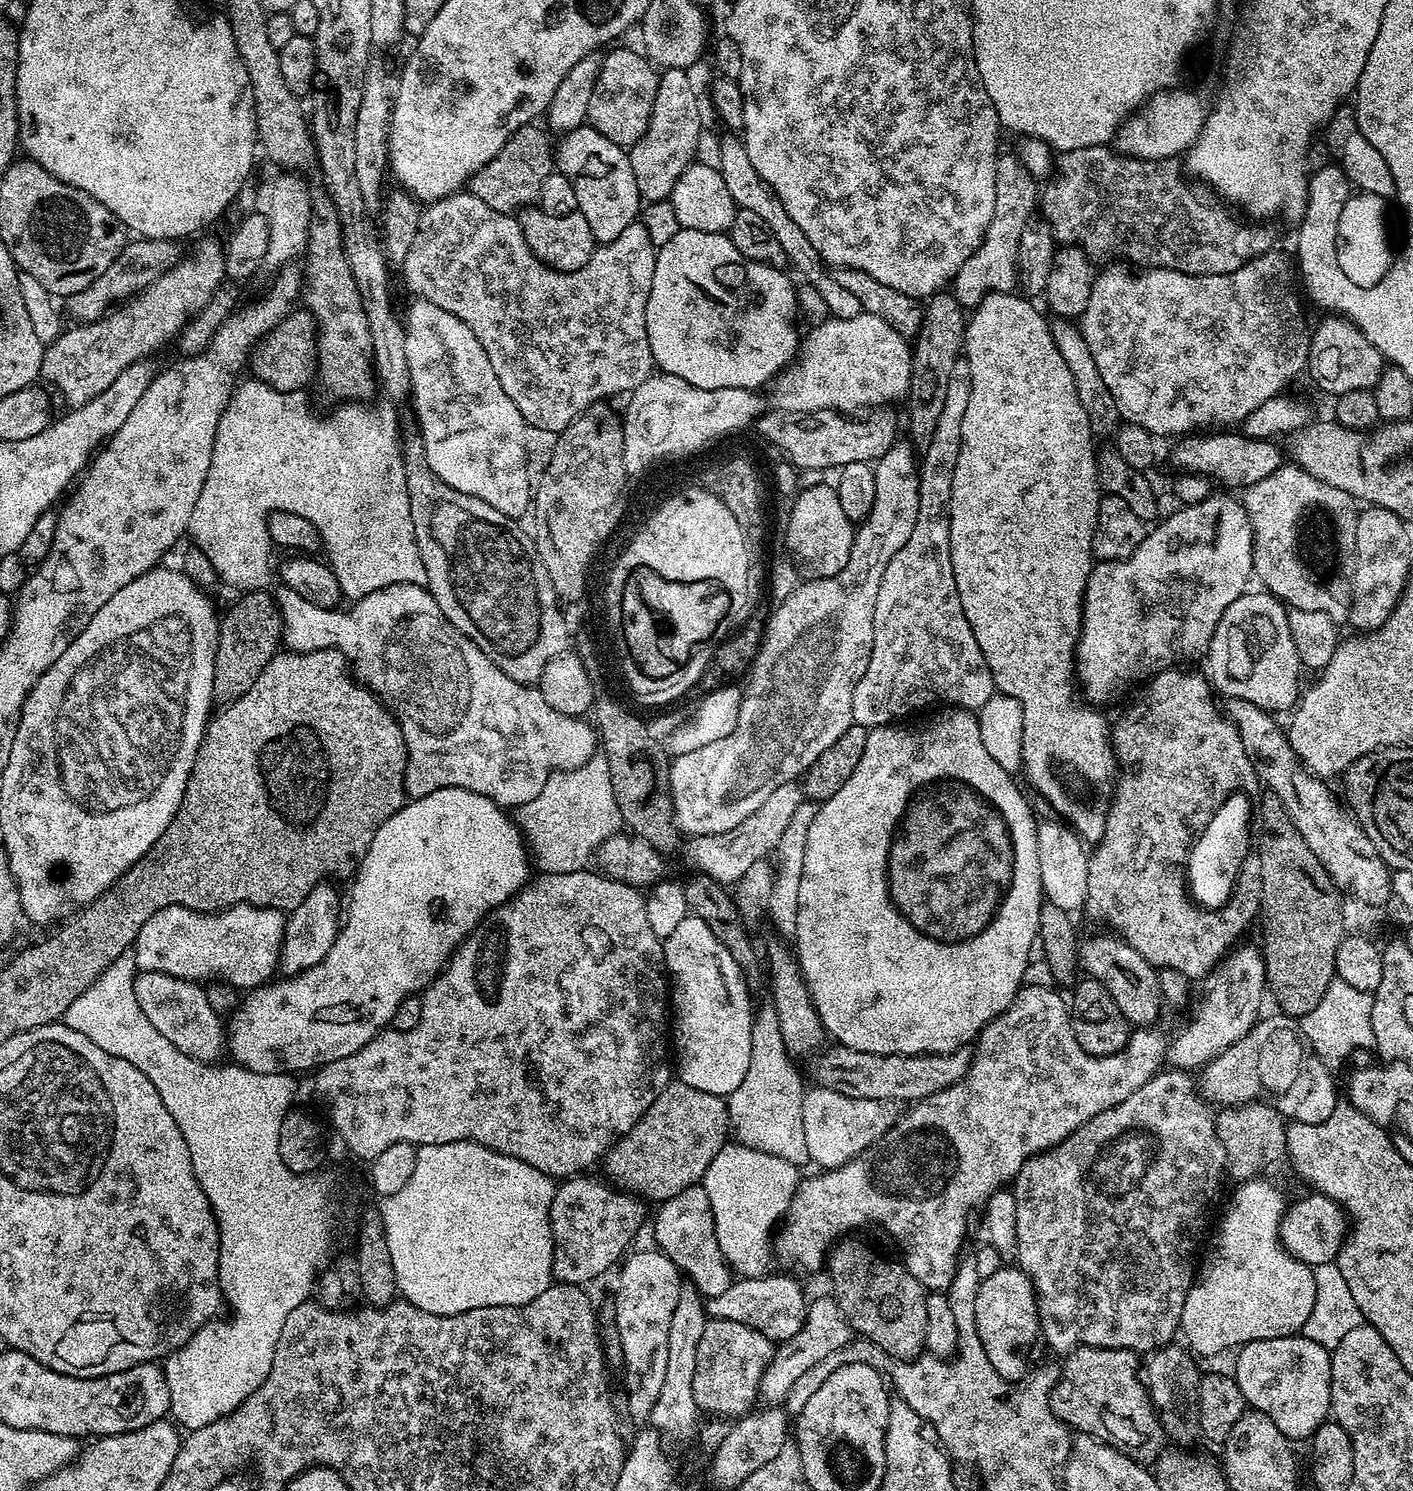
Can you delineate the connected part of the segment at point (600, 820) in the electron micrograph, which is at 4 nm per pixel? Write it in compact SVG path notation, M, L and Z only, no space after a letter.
M592 754L585 759L582 766L570 769L569 772L554 772L546 782L546 786L542 786L538 798L530 798L530 802L515 809L514 819L524 834L531 859L535 867L536 864L540 867L541 873L570 874L585 871L601 842L617 835L622 828L618 802L614 798L614 786L610 786L608 760L602 754Z

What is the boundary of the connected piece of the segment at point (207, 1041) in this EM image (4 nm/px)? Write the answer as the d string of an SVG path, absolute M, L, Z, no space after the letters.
M140 972L134 980L134 998L142 1006L142 1014L150 1018L150 1026L173 1044L182 1054L203 1064L216 1064L226 1052L226 1024L208 1001L199 983L179 980L177 976L161 972Z

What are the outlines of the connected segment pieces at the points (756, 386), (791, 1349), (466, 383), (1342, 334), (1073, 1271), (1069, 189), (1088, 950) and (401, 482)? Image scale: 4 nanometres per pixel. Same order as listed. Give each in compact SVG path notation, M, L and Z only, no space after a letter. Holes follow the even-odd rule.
M681 228L679 232L674 234L670 242L666 242L665 245L662 245L658 248L656 261L654 262L654 282L650 282L650 298L646 302L646 334L650 338L650 350L652 351L652 359L654 361L655 367L659 369L661 373L682 378L682 382L690 382L690 386L701 388L702 390L722 390L723 388L751 388L753 390L760 390L763 389L763 384L769 383L768 385L771 385L773 381L779 377L780 373L783 372L789 364L793 363L793 361L797 359L798 349L802 343L801 333L796 333L796 320L798 324L798 309L796 307L797 285L795 283L792 284L793 277L791 275L788 277L786 273L787 271L774 268L771 264L754 262L750 258L746 258L736 249L734 242L727 235L721 234L719 232L703 232L702 230Z
M825 1294L815 1301L812 1300L807 1305L806 1320L801 1331L773 1351L772 1360L763 1372L762 1382L759 1383L759 1399L768 1406L781 1405L791 1386L794 1386L810 1367L844 1348L851 1340L851 1328L848 1327L835 1299Z
M416 298L411 302L413 304L408 308L408 320L406 316L403 321L406 334L406 366L410 366L410 382L412 383L410 404L416 407L416 420L420 423L418 435L424 439L424 453L430 470L434 470L434 474L438 478L442 478L442 482L446 482L446 486L450 486L462 494L482 498L482 502L494 506L494 510L498 510L498 514L520 518L523 512L525 515L529 511L530 505L533 503L534 484L533 481L528 481L528 440L524 437L526 425L518 406L514 406L514 402L510 402L509 396L506 395L506 390L502 390L502 382L498 382L498 374L494 374L494 366L490 366L490 358L486 354L486 350L482 350L482 342L478 342L478 338L474 338L474 330L470 330L470 326L466 326L466 322L462 322L462 318L450 314L450 310L442 310L442 306L434 306L434 302L429 300Z
M1328 314L1320 325L1311 329L1312 341L1308 347L1308 368L1316 384L1332 398L1350 394L1350 390L1375 389L1378 378L1382 378L1386 361L1382 353L1362 334L1354 322L1344 316Z
M1161 1070L1138 1090L1134 1090L1134 1094L1126 1098L1126 1102L1118 1102L1118 1106L1090 1118L1090 1122L1083 1124L1076 1131L1075 1136L1068 1137L1057 1148L1052 1148L1049 1152L1041 1152L1039 1156L1026 1161L1020 1173L1016 1175L1020 1180L1020 1192L1024 1192L1024 1180L1044 1180L1044 1188L1036 1188L1036 1192L1044 1192L1044 1196L1036 1196L1036 1200L1044 1200L1044 1208L1036 1208L1036 1216L1044 1212L1044 1220L1052 1220L1052 1204L1048 1204L1048 1196L1056 1192L1056 1196L1052 1196L1052 1200L1056 1200L1056 1220L1060 1220L1060 1224L1056 1224L1056 1252L1052 1252L1052 1244L1048 1244L1048 1240L1052 1240L1052 1236L1048 1236L1048 1228L1044 1228L1043 1244L1040 1244L1040 1232L1036 1232L1036 1228L1028 1228L1028 1236L1024 1236L1024 1240L1028 1240L1028 1247L1024 1250L1025 1255L1040 1255L1038 1264L1030 1268L1032 1283L1040 1280L1037 1296L1041 1292L1044 1292L1044 1296L1052 1296L1052 1288L1072 1288L1072 1292L1080 1296L1080 1312L1104 1312L1104 1308L1112 1304L1112 1316L1108 1316L1104 1324L1096 1324L1096 1320L1092 1320L1092 1328L1088 1328L1088 1332L1076 1332L1076 1336L1084 1336L1084 1340L1092 1340L1092 1348L1125 1348L1127 1352L1151 1354L1171 1345L1175 1341L1172 1339L1178 1336L1182 1306L1186 1306L1188 1291L1191 1290L1198 1276L1196 1251L1199 1250L1200 1239L1208 1228L1208 1219L1212 1216L1212 1203L1220 1192L1220 1179L1225 1179L1226 1176L1228 1159L1226 1150L1216 1133L1216 1117L1217 1113L1213 1105L1200 1095L1197 1081L1187 1071ZM1088 1164L1092 1164L1092 1172L1096 1172L1096 1180L1100 1180L1100 1192L1096 1192L1096 1188L1088 1192Z
M1103 144L1061 152L1054 160L1054 175L1039 193L1039 211L1052 227L1057 245L1079 246L1093 262L1112 262L1119 258L1145 269L1169 268L1195 276L1209 276L1230 274L1254 257L1273 251L1276 236L1264 225L1267 223L1239 220L1235 216L1237 213L1211 188L1193 182L1185 169L1176 163L1172 158L1139 160L1137 156L1125 156Z
M1107 934L1108 936L1088 936L1086 935L1079 941L1079 967L1087 973L1089 977L1098 982L1102 982L1106 986L1106 990L1110 990L1110 998L1114 998L1114 1002L1118 1002L1118 1010L1122 1010L1122 1014L1128 1019L1129 1025L1136 1028L1146 1028L1157 1023L1156 1019L1160 1016L1160 1007L1165 1007L1162 990L1159 988L1159 974L1156 965L1151 964L1146 958L1142 958L1142 954L1138 954L1138 950L1134 950L1134 946L1130 946L1124 940L1115 934Z
M248 378L244 385L237 387L228 400L226 410L218 422L218 430L214 438L214 454L210 458L210 474L206 474L206 482L202 486L202 494L198 494L198 502L194 502L194 514L190 514L188 532L190 537L201 548L202 552L213 564L219 579L230 587L237 588L237 593L259 592L267 589L268 584L268 555L274 551L274 545L268 533L268 517L274 512L289 512L298 514L320 531L320 543L323 551L332 555L330 567L338 578L338 586L349 601L360 600L366 594L374 594L386 586L395 584L426 585L426 570L422 566L422 558L418 554L414 522L410 518L410 498L406 490L406 470L404 469L404 454L402 440L396 437L396 412L391 403L384 402L381 408L371 408L368 402L344 402L333 410L329 416L319 416L303 400L300 392L280 393L270 385L255 378Z

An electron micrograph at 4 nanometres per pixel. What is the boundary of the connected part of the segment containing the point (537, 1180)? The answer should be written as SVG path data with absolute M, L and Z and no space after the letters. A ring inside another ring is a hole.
M473 1140L419 1145L410 1182L393 1196L383 1197L379 1205L399 1295L439 1316L482 1306L517 1308L538 1298L554 1283L550 1206L556 1190L553 1177L542 1170ZM456 1188L460 1191L460 1225L456 1225Z

